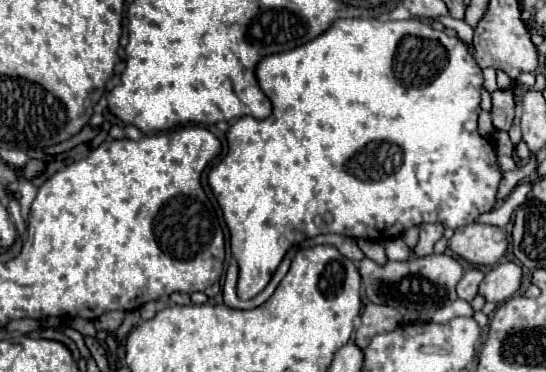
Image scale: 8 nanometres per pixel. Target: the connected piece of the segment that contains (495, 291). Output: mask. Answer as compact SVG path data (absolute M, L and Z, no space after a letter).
M513 261L499 263L499 265L491 267L491 271L485 275L485 279L479 285L479 293L487 301L503 303L519 291L521 277L523 277L523 273L517 263L513 263Z

